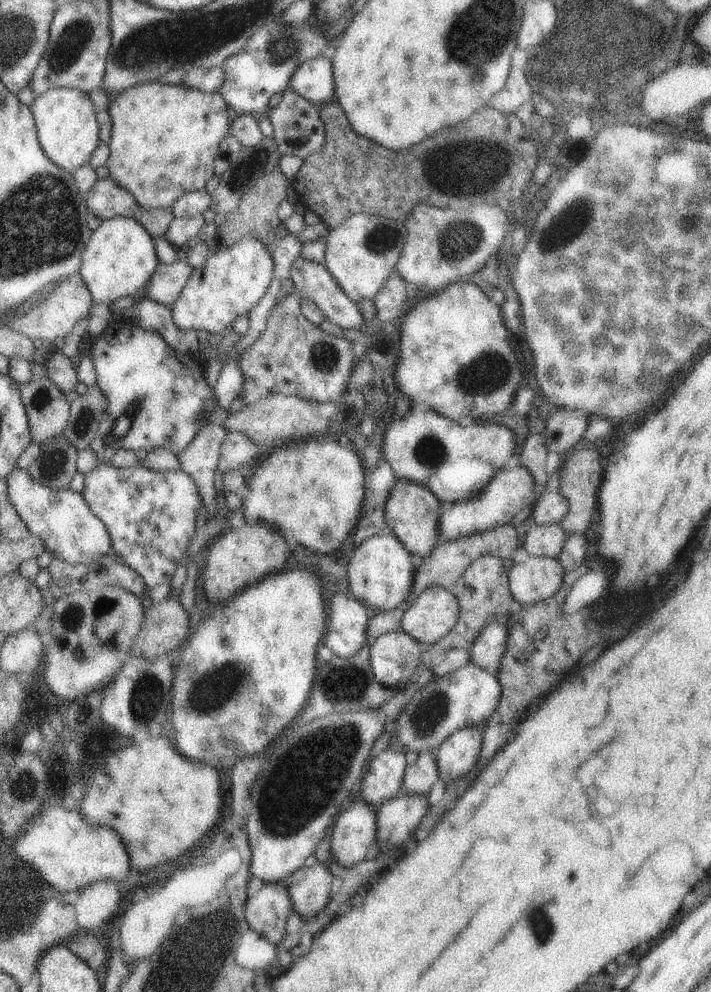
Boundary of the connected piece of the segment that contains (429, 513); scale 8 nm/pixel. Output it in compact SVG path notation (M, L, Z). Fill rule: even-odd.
M397 481L386 500L384 516L386 516L387 531L393 533L412 555L418 555L422 559L428 558L441 540L440 512L442 512L440 498L434 496L426 486Z

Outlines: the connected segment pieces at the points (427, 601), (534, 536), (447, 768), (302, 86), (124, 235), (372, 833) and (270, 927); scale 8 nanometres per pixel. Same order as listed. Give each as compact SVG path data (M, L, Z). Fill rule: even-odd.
M443 587L428 588L426 592L422 592L416 602L404 612L400 630L405 634L412 636L423 648L437 644L444 636L450 633L454 628L459 616L458 598L454 594Z
M548 524L548 526L528 526L524 538L524 550L531 556L544 556L555 558L564 548L568 534L564 532L562 524Z
M487 722L472 724L452 734L438 749L438 772L442 782L451 784L468 774L478 760Z
M320 55L308 62L305 61L290 80L288 87L290 90L294 88L302 98L318 106L334 100L336 82L332 60Z
M124 216L110 218L92 231L79 271L92 296L89 327L84 336L91 341L100 336L107 329L110 319L108 311L112 304L125 297L134 296L148 286L159 264L154 240L138 219Z
M359 800L336 818L330 852L340 862L337 869L352 868L366 859L368 850L376 842L378 809Z
M263 882L256 894L247 900L246 921L249 930L266 936L272 944L281 946L286 936L286 923L293 912L286 882Z

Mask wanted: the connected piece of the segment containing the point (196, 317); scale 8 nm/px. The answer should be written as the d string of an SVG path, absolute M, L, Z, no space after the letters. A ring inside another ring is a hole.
M246 234L234 246L211 254L204 266L193 270L172 307L174 324L180 330L228 333L235 320L249 314L270 290L274 267L272 252L258 238Z

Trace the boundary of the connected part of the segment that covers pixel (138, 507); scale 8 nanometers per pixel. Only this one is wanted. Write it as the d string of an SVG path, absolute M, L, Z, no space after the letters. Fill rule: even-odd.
M109 461L100 463L92 472L86 473L84 478L86 486L81 496L84 496L88 508L92 508L92 514L104 522L115 557L124 559L125 564L128 564L136 574L140 574L148 589L169 583L195 536L196 516L203 506L202 496L192 476L188 476L182 470L157 472L140 464L129 469L116 468Z

